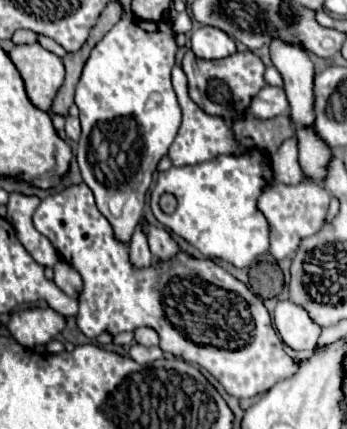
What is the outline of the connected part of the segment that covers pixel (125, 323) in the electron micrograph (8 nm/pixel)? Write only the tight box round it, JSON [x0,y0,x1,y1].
[34,184,296,398]

